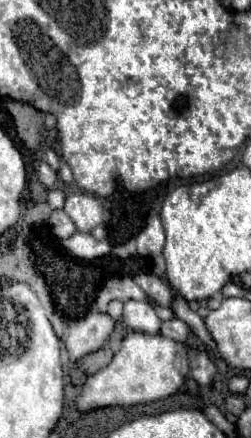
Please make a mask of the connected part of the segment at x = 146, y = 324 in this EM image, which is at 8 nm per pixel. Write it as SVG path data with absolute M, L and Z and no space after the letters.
M128 300L128 302L124 302L122 324L126 324L132 330L158 334L160 318L156 316L154 308L148 302L144 302L144 300Z

